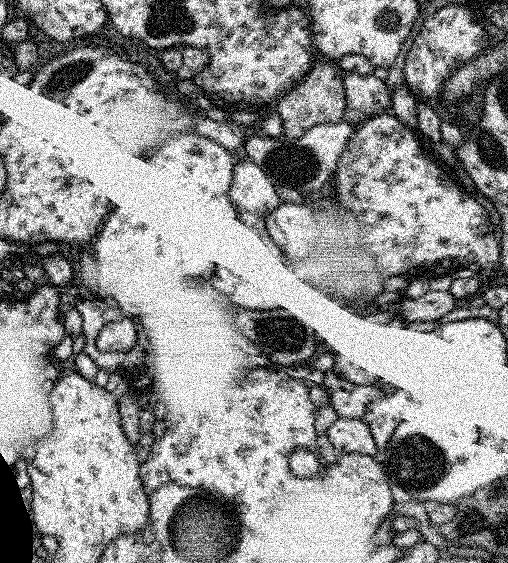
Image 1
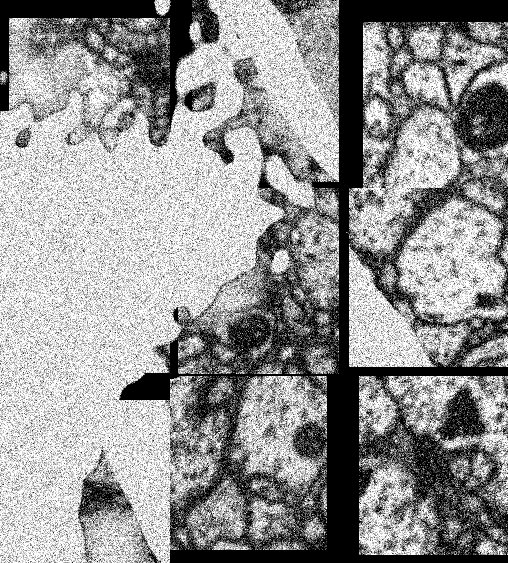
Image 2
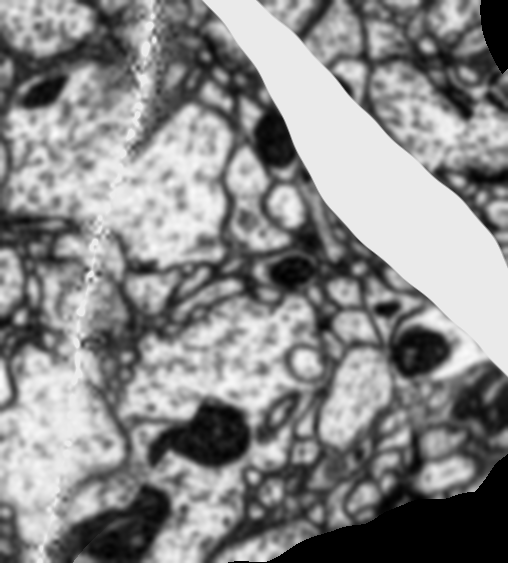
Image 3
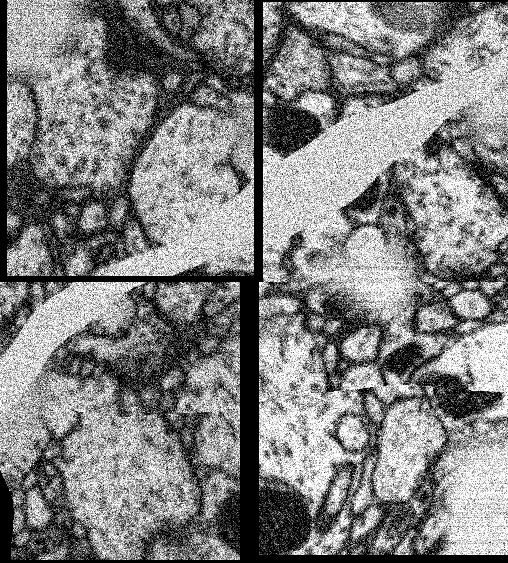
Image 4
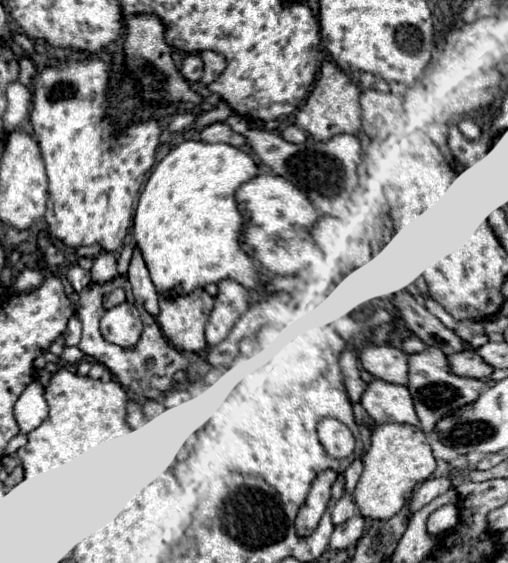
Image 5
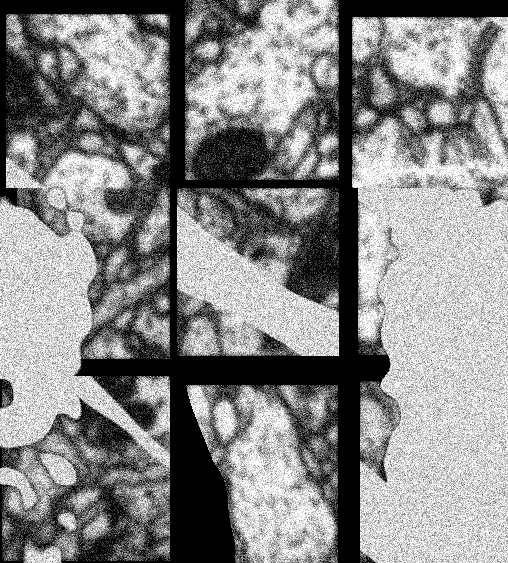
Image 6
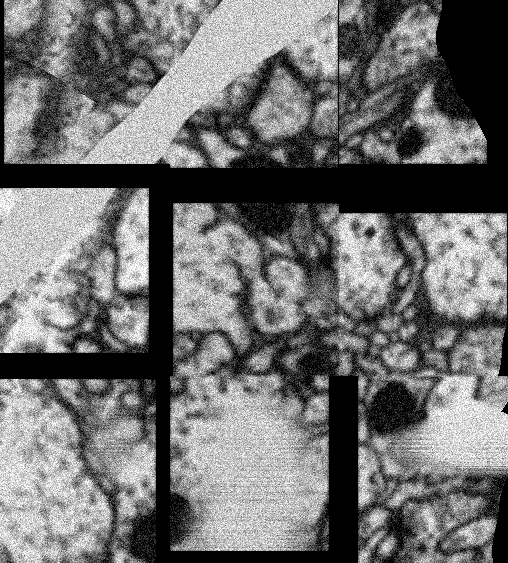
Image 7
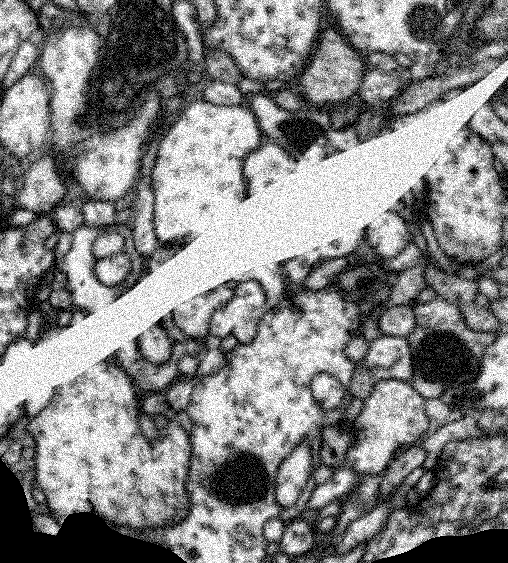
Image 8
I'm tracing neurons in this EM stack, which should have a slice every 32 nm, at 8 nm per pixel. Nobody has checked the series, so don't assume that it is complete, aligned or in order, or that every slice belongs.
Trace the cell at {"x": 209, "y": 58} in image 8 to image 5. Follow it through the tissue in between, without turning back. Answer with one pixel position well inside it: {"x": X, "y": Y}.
{"x": 220, "y": 114}

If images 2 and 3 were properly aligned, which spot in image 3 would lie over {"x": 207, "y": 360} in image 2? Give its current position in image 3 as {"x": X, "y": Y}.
{"x": 244, "y": 303}

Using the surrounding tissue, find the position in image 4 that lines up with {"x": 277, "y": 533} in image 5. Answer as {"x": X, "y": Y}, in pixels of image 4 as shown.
{"x": 296, "y": 535}

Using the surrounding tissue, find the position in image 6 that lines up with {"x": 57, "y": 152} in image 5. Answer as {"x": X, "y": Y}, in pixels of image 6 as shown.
{"x": 230, "y": 331}

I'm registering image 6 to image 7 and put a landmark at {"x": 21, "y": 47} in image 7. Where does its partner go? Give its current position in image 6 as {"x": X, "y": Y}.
{"x": 302, "y": 233}

